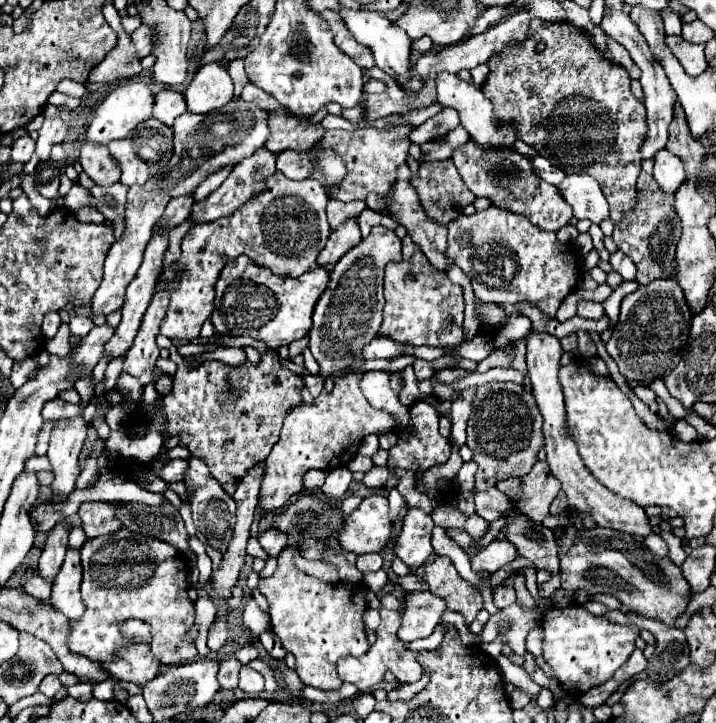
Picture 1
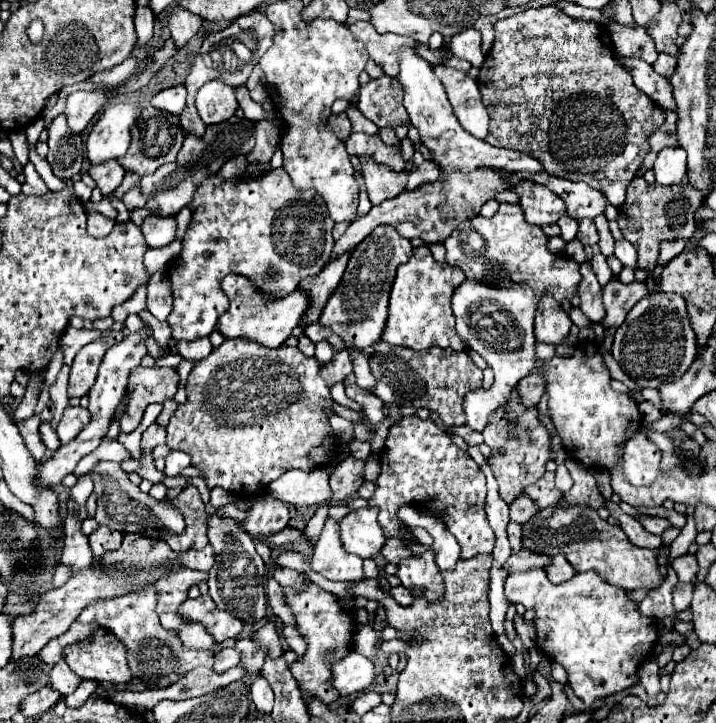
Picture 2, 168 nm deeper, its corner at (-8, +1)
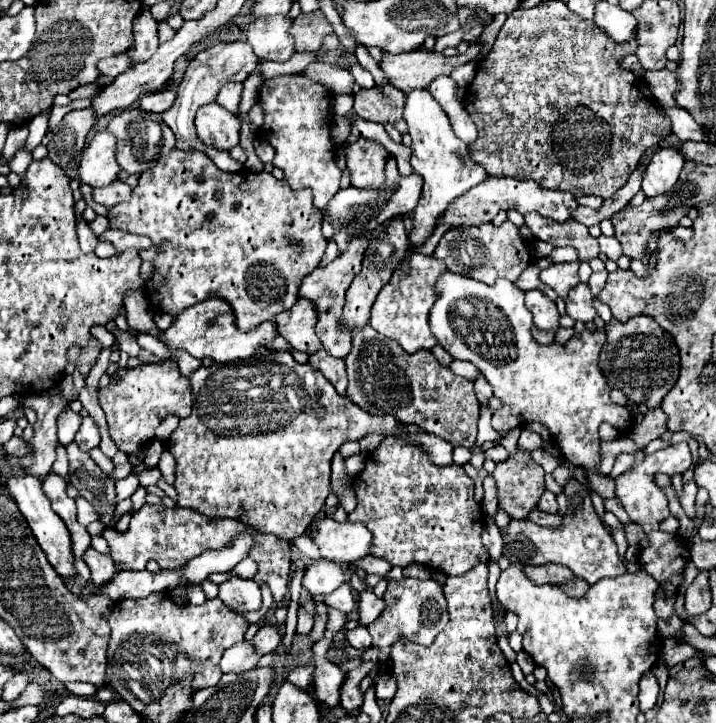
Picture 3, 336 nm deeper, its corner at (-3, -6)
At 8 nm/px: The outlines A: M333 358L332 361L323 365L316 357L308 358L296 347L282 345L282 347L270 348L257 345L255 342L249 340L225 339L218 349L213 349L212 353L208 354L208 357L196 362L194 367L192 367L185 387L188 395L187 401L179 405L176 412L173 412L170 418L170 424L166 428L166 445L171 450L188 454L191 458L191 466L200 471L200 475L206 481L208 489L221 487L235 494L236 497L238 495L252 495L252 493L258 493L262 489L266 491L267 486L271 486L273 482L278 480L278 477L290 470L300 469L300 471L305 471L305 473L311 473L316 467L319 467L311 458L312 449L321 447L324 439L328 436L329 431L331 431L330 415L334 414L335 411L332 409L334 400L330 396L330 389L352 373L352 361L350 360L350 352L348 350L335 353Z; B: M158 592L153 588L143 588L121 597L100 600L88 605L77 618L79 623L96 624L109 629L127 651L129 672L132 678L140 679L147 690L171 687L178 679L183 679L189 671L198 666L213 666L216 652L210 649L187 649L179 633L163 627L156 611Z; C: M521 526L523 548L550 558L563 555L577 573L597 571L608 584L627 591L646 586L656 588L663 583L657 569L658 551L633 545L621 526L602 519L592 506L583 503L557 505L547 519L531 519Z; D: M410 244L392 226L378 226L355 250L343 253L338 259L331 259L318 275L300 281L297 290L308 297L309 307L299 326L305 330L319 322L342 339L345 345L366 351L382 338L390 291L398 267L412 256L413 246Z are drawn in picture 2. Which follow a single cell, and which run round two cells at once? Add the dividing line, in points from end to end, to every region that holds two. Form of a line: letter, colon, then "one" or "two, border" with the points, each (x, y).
A: one
B: one
C: one
D: two, border (351, 252), (335, 291), (327, 299), (320, 313), (319, 321)

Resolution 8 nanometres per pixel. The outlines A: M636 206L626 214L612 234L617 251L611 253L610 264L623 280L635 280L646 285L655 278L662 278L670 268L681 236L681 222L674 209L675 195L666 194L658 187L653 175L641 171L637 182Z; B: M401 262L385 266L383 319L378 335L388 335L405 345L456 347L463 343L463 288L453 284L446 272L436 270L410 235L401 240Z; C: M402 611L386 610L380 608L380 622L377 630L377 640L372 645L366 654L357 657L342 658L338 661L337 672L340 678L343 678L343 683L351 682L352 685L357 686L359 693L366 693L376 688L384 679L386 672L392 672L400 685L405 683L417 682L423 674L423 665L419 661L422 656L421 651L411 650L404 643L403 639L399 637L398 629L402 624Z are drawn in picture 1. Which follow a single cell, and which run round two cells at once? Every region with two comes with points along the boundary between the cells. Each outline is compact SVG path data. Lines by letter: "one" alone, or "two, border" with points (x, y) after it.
A: two, border (618, 250), (625, 253), (635, 266), (636, 280)
B: one
C: one

